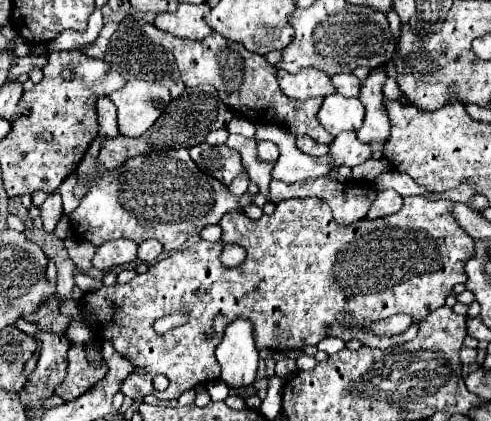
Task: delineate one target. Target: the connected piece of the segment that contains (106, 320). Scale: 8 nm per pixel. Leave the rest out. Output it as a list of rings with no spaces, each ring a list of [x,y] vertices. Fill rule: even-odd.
[[[422,195],[404,197],[404,205],[398,213],[388,215],[384,219],[362,219],[352,225],[338,225],[332,217],[332,209],[316,197],[306,199],[286,199],[276,205],[272,215],[262,215],[258,221],[248,219],[240,211],[232,211],[224,215],[220,221],[222,239],[216,243],[196,241],[190,247],[178,249],[166,259],[158,261],[150,267],[148,273],[136,275],[132,281],[100,287],[98,291],[86,293],[80,299],[80,309],[84,321],[94,333],[96,339],[110,337],[114,349],[128,359],[136,369],[146,369],[144,375],[138,371],[130,373],[122,383],[120,391],[126,397],[142,399],[146,395],[154,395],[158,399],[176,399],[184,391],[194,389],[196,385],[206,385],[220,377],[220,365],[214,357],[214,349],[218,347],[228,321],[248,319],[254,327],[254,339],[258,349],[272,351],[296,351],[308,345],[318,345],[324,337],[340,337],[342,341],[358,339],[366,347],[388,349],[400,343],[408,343],[418,333],[418,323],[444,305],[446,297],[458,283],[466,283],[468,275],[464,271],[466,261],[474,253],[474,239],[456,223],[452,215],[454,201],[448,199],[426,199]],[[224,243],[238,243],[246,249],[246,261],[236,269],[226,269],[220,263],[220,251]],[[176,309],[188,309],[190,321],[182,327],[176,327],[164,335],[152,329],[158,317],[164,317]],[[340,313],[352,313],[356,319],[370,323],[380,321],[396,313],[406,313],[414,319],[408,331],[396,337],[374,337],[364,329],[352,329],[344,325],[336,325]],[[214,327],[214,337],[208,339],[206,331]],[[156,375],[166,375],[170,385],[166,391],[156,391],[152,387],[152,379]]]

